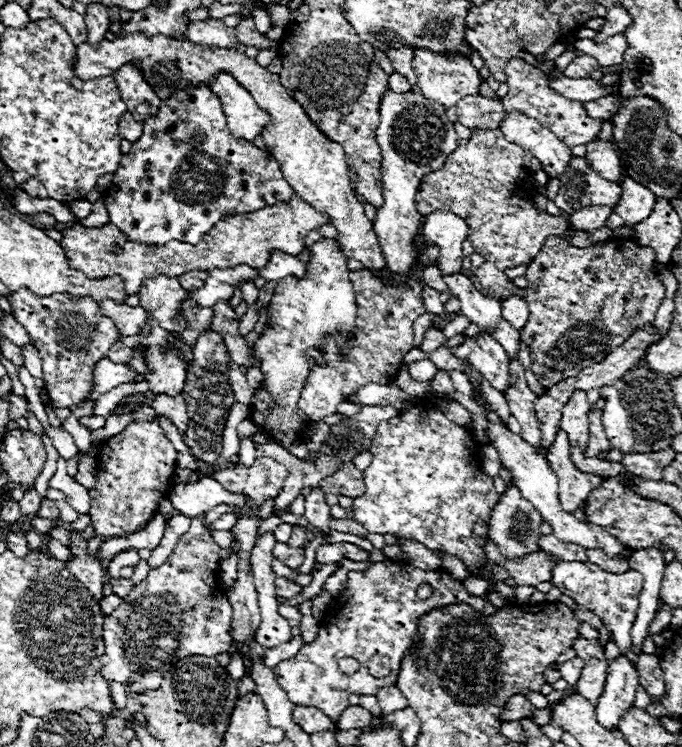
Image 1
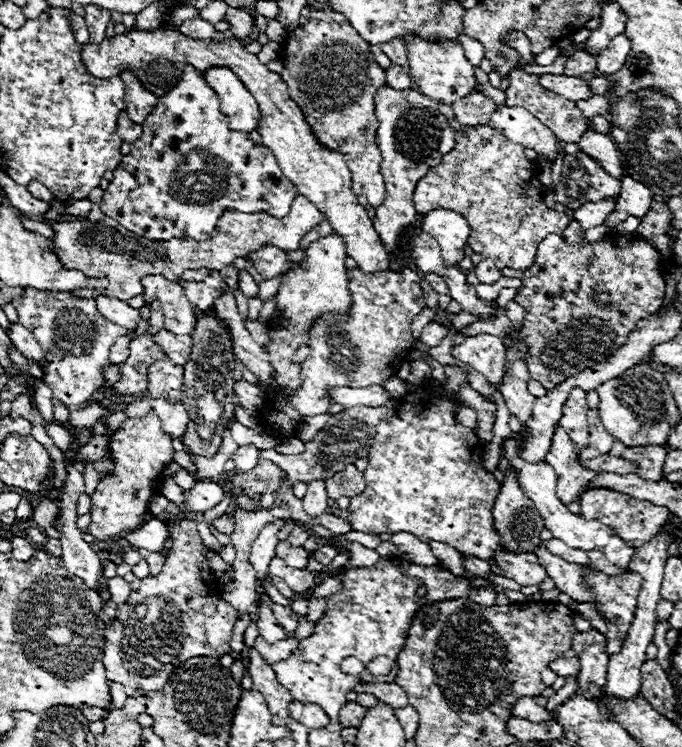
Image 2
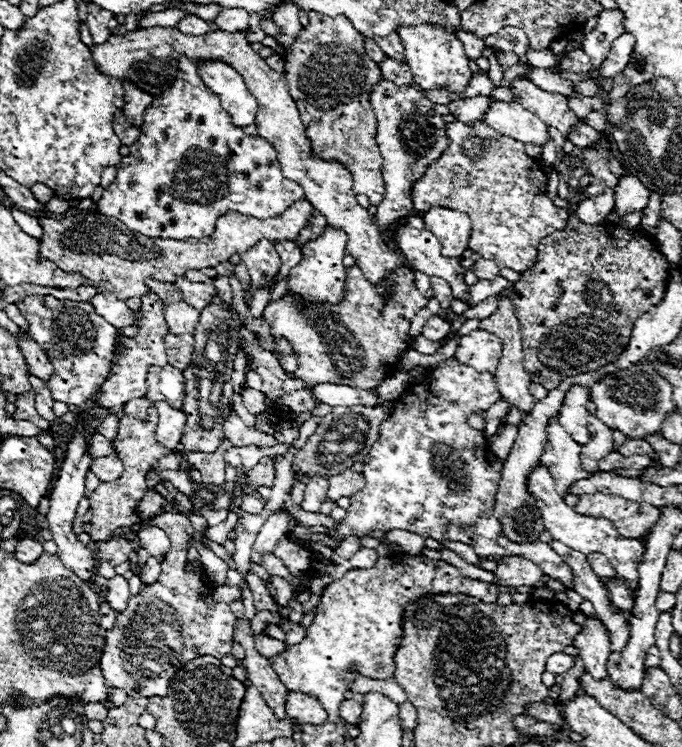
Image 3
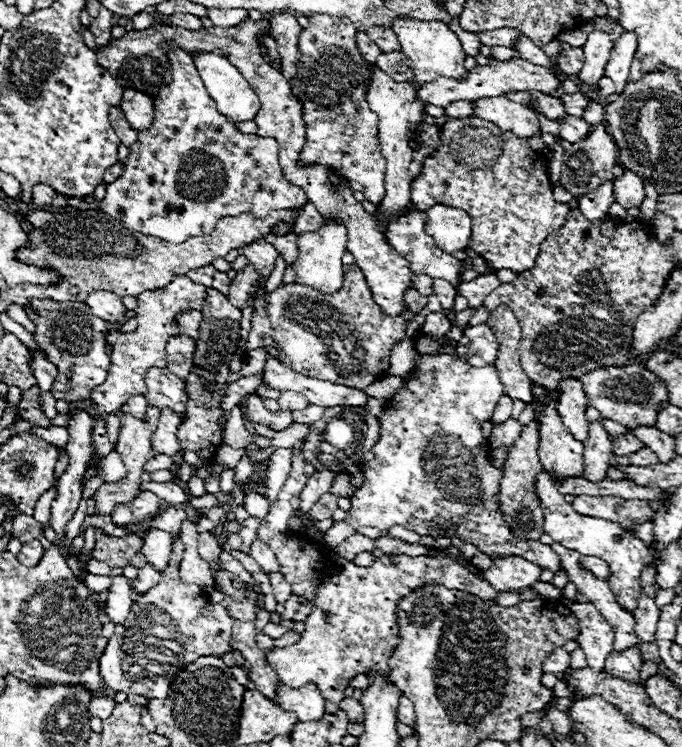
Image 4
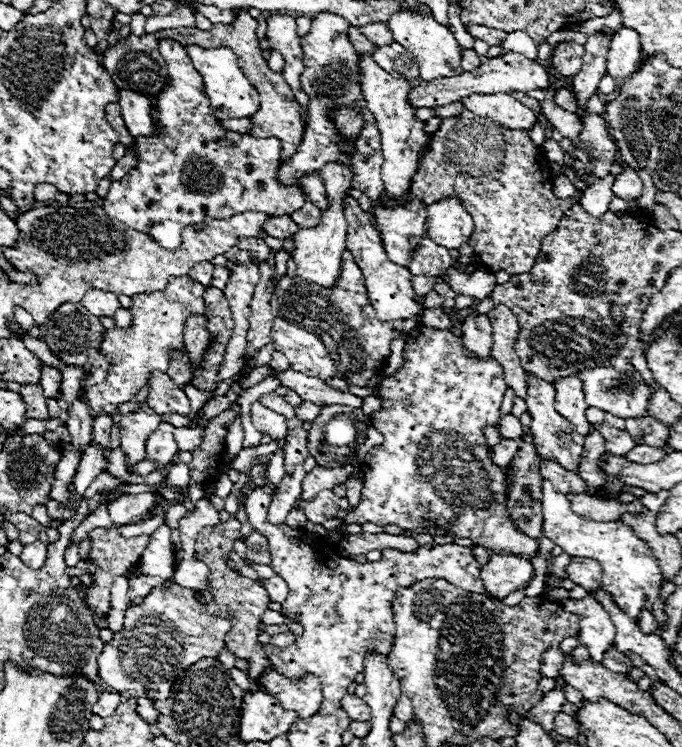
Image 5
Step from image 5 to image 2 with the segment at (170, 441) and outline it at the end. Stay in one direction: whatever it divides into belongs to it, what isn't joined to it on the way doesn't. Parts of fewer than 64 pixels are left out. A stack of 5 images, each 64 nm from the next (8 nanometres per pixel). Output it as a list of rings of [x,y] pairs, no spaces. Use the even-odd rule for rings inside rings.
[[[160,398],[160,400],[152,400],[152,408],[156,410],[156,414],[162,420],[162,430],[170,438],[182,438],[186,424],[188,424],[188,412],[186,412],[184,404],[182,402],[172,404],[172,402]]]

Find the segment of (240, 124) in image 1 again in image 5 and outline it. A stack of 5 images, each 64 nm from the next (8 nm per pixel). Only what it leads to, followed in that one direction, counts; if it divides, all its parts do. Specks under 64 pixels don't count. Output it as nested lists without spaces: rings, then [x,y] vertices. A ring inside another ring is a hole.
[[[186,46],[192,64],[206,84],[206,94],[210,98],[210,106],[220,120],[228,118],[250,118],[258,110],[258,92],[246,80],[238,66],[238,56],[230,48],[202,48],[202,46]]]

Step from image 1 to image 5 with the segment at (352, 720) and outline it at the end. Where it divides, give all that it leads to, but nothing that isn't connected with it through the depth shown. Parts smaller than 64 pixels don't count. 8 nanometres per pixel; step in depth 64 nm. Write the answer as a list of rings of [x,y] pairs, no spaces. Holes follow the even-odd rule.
[[[346,694],[342,698],[342,708],[348,712],[348,716],[352,720],[360,720],[360,722],[370,720],[370,708],[368,708],[368,704],[362,698],[354,696],[354,694]]]

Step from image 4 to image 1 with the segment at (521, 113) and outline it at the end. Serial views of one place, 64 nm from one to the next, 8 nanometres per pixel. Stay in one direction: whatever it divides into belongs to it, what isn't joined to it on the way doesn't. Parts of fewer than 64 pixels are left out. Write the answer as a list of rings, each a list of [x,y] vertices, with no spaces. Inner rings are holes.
[[[506,112],[504,120],[500,122],[502,134],[508,138],[508,142],[514,142],[522,146],[524,150],[530,150],[542,164],[542,170],[554,178],[562,176],[568,162],[570,162],[570,148],[560,142],[548,128],[538,124],[534,118],[528,118],[526,114],[510,114]]]

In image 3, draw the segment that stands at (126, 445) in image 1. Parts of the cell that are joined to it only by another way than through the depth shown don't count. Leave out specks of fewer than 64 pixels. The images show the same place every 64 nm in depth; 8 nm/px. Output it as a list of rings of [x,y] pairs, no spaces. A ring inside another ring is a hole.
[[[156,406],[148,408],[148,422],[124,416],[120,420],[120,428],[118,428],[118,436],[116,440],[112,440],[114,452],[118,454],[118,458],[124,464],[124,474],[114,480],[114,482],[100,482],[100,486],[94,490],[94,494],[90,496],[90,506],[92,506],[92,532],[90,536],[98,540],[108,540],[116,534],[116,530],[124,530],[124,528],[132,528],[132,524],[138,524],[140,518],[136,516],[134,508],[138,504],[138,500],[148,492],[148,484],[146,484],[146,474],[150,472],[150,466],[170,454],[170,450],[166,450],[164,446],[160,446],[156,442],[156,426],[158,426],[158,410]]]

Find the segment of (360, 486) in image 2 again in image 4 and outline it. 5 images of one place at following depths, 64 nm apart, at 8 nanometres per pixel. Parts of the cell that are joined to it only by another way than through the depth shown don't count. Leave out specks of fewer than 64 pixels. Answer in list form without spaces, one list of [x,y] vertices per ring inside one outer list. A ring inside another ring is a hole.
[[[340,474],[334,484],[332,484],[332,490],[330,490],[334,496],[352,496],[354,494],[354,488],[350,486],[350,474]]]

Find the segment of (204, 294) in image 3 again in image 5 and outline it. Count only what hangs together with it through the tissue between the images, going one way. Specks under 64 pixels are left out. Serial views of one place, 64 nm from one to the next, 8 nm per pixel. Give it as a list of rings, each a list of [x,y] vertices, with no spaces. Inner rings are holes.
[[[190,276],[170,278],[168,286],[156,294],[136,294],[132,296],[132,324],[126,328],[114,326],[104,332],[104,342],[100,352],[108,356],[110,366],[106,380],[90,386],[84,392],[84,400],[96,414],[114,414],[118,404],[130,402],[136,392],[146,384],[152,370],[166,372],[170,366],[170,350],[180,350],[184,346],[184,322],[194,314],[204,314],[204,294],[206,286],[194,282]]]

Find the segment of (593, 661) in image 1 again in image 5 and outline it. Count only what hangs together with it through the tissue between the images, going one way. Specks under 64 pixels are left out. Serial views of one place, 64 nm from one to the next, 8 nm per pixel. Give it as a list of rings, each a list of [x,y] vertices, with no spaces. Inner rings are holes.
[[[590,592],[582,600],[568,598],[560,604],[564,606],[564,610],[580,618],[578,638],[590,650],[590,658],[594,662],[602,662],[606,648],[614,644],[616,628],[610,620],[610,614],[604,610],[604,606],[600,606],[600,602],[596,602],[596,598],[592,598]]]

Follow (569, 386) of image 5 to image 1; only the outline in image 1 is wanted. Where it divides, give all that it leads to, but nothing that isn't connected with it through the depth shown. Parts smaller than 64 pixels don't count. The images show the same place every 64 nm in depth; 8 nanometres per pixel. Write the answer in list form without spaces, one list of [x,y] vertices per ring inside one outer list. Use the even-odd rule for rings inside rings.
[[[576,390],[562,410],[560,430],[564,430],[570,442],[578,444],[580,448],[586,448],[588,444],[588,426],[590,426],[588,412],[590,412],[590,404],[586,400],[586,392],[582,390]]]

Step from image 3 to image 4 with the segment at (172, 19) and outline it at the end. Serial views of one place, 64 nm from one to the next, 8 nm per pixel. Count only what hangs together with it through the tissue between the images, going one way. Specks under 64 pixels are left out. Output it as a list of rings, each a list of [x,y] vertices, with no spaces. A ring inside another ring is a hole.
[[[136,14],[136,16],[132,16],[132,24],[134,24],[134,30],[144,30],[144,28],[148,28],[152,22],[156,20],[156,14]]]

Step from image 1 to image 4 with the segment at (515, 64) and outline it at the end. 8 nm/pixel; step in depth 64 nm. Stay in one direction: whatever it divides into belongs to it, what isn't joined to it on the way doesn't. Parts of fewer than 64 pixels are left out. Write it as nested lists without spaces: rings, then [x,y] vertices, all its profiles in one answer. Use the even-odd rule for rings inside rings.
[[[534,92],[530,100],[536,102],[536,104],[540,106],[540,112],[542,112],[546,118],[550,118],[550,120],[560,120],[560,118],[566,116],[560,98],[550,98],[550,96],[546,96],[546,94]]]

